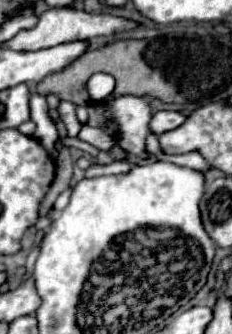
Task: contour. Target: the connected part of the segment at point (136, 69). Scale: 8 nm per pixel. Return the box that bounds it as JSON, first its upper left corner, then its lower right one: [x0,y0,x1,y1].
[37,39,181,105]

